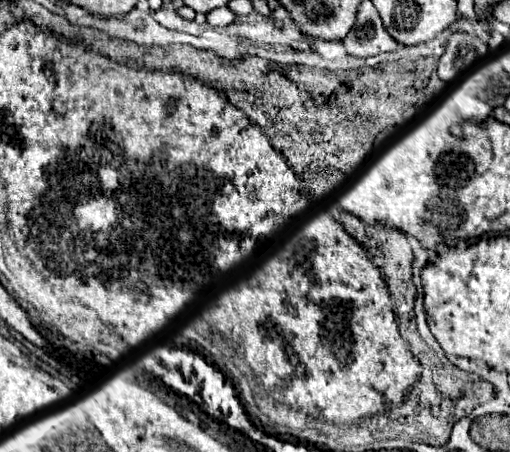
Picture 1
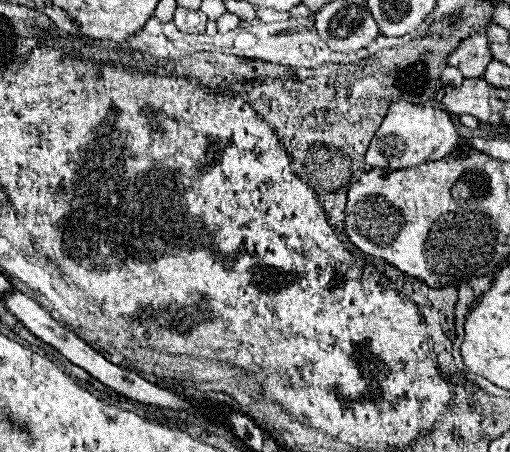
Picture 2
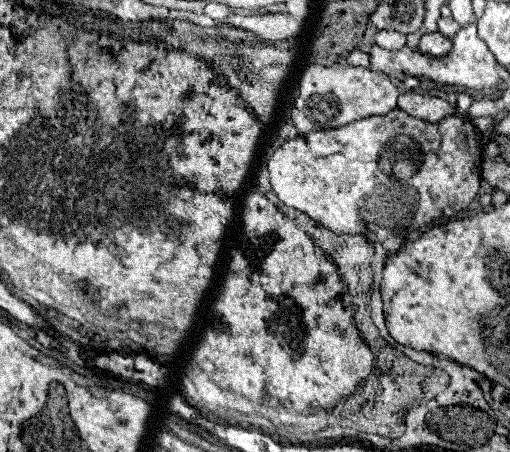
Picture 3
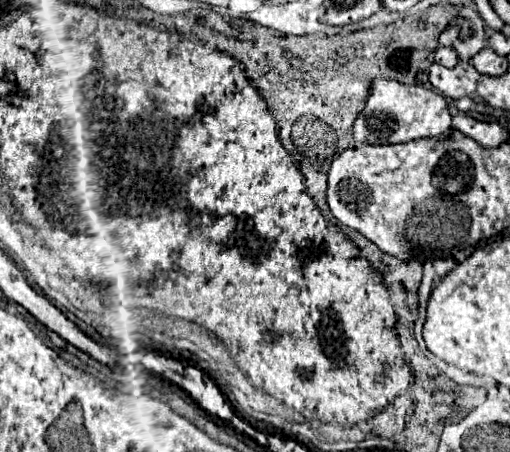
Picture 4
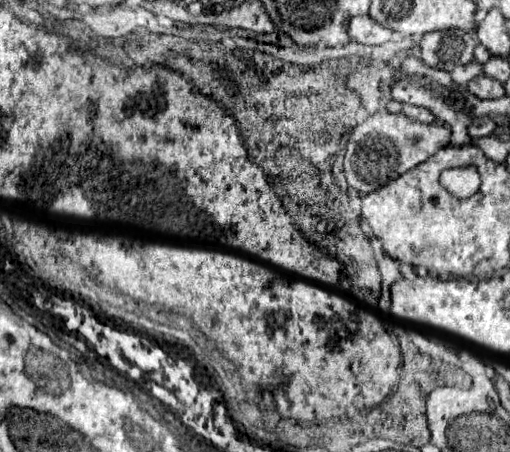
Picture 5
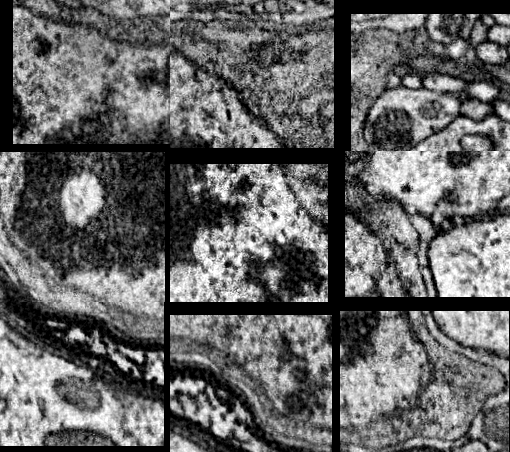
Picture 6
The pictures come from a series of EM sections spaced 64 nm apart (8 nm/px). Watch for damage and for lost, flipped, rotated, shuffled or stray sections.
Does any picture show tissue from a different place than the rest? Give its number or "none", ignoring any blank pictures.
none

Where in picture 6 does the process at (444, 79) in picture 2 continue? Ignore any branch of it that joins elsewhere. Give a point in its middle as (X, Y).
(458, 50)

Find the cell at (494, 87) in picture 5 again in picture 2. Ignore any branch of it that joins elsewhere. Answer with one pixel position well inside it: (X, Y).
(499, 76)

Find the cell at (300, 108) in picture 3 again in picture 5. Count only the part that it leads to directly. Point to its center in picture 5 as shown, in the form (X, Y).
(383, 148)

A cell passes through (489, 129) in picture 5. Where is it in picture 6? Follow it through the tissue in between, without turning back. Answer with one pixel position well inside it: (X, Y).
(484, 90)

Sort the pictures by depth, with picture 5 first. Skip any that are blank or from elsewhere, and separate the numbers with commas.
5, 6, 1, 3, 4, 2

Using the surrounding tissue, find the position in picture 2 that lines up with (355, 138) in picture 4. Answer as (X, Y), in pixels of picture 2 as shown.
(370, 163)

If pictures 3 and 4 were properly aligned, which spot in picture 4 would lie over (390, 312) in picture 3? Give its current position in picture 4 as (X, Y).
(429, 326)

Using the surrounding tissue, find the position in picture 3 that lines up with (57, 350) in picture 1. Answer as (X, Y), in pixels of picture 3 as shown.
(23, 311)

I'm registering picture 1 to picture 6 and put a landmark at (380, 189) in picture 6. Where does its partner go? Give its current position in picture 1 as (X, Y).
(367, 193)

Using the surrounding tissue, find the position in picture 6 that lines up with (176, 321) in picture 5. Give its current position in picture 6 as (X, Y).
(191, 345)

